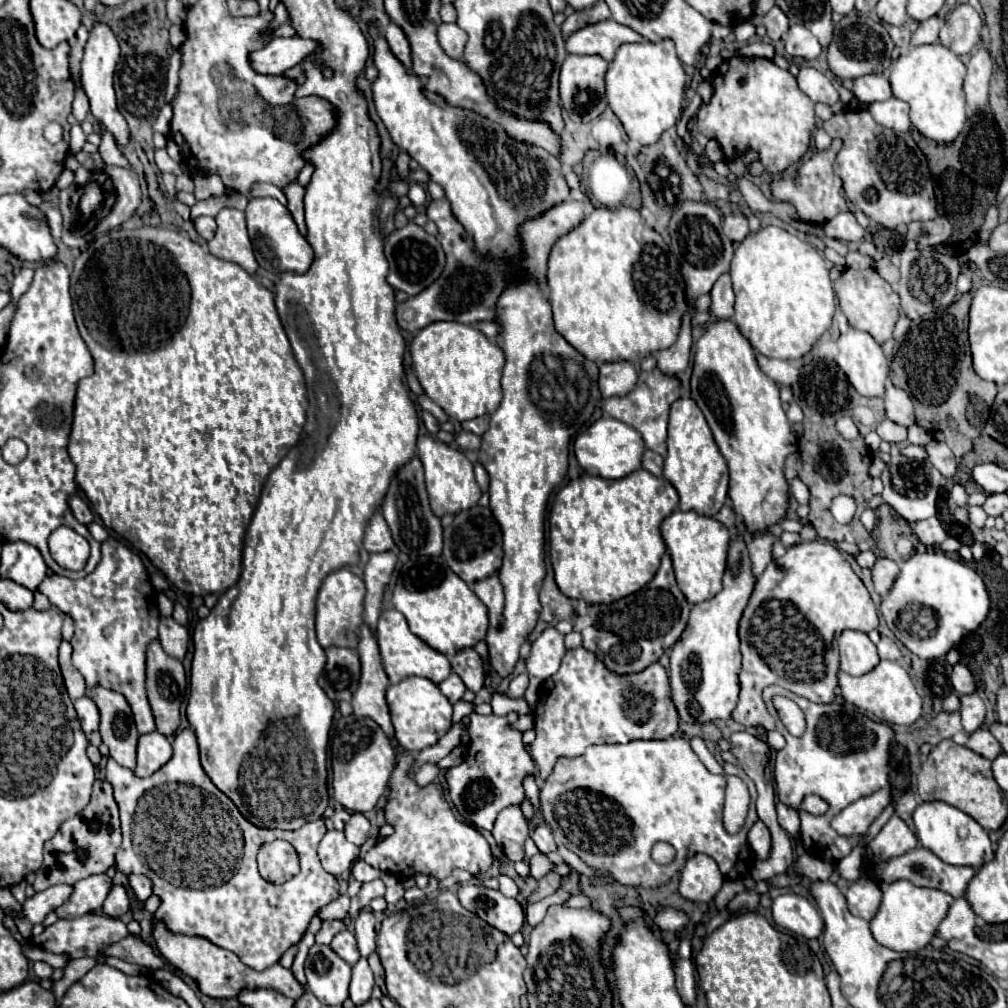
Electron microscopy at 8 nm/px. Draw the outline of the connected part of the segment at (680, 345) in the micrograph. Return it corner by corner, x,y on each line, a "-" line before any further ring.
689,311
681,319
681,329
677,341
655,353
657,367
667,371
667,375
679,375
689,365
689,351
691,351
691,315

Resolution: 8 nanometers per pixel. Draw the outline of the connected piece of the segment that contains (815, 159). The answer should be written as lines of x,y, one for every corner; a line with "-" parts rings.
833,139
831,147
825,151
815,151
809,159
805,159
801,163
801,167
797,169
793,179
785,179
785,177
771,177
771,195
777,201
785,201
791,203
797,209
797,215
801,221
805,223
827,223
829,219
833,219
837,213
847,209
847,201
843,197
843,187
841,187
841,179
833,173
833,161
835,155
841,149
841,139

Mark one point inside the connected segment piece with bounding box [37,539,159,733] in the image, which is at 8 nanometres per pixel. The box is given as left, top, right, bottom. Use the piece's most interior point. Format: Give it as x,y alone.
115,612

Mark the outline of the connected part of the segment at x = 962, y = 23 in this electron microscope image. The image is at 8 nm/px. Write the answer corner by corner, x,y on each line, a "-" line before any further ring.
963,3
949,13
945,25
941,27
939,41
955,55
967,55
979,43
981,27
983,19
979,13
969,3

